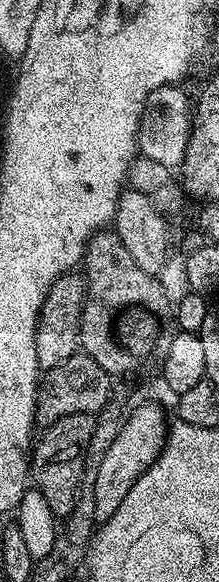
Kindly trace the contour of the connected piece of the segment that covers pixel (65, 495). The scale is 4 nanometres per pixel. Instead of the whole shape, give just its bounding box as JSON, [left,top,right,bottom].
[30,413,96,518]

